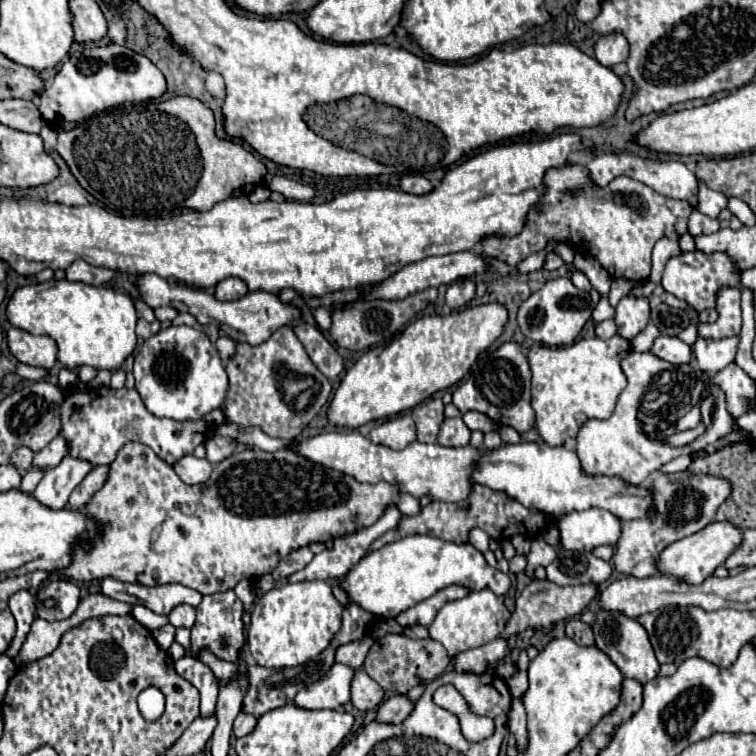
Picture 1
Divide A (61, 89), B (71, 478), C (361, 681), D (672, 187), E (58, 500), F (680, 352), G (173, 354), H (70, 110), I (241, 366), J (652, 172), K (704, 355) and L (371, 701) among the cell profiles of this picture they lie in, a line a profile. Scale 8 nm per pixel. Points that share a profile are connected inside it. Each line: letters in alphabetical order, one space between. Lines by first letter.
A H
B E
C L
D J
F
G
I
K

